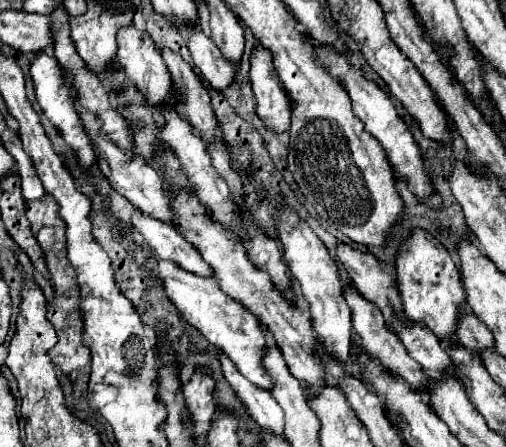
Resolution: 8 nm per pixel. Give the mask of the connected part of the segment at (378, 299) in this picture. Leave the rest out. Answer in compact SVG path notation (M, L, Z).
M338 243L336 255L338 255L338 261L344 265L344 269L348 271L348 277L352 279L356 289L364 293L368 301L380 307L380 311L386 317L386 323L388 319L392 319L392 309L404 315L400 307L400 295L396 295L394 277L384 273L378 267L376 257L372 253L364 253L346 243Z

